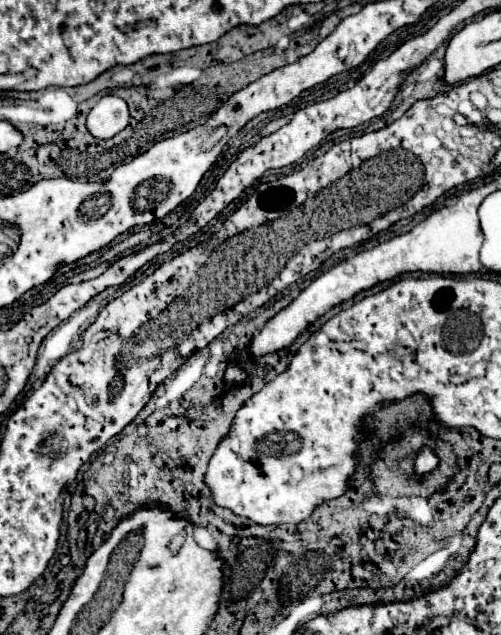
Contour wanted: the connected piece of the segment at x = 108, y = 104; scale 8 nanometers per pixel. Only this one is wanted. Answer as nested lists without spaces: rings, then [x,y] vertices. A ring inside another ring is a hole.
[[[103,95],[87,117],[89,133],[99,139],[111,139],[127,125],[129,125],[127,103],[115,95]]]

